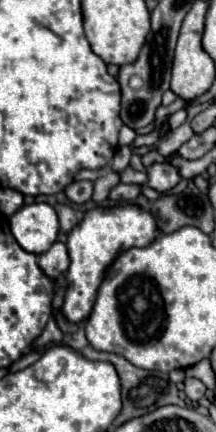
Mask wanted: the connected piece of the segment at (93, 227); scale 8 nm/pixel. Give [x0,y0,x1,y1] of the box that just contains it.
[62,206,158,324]

